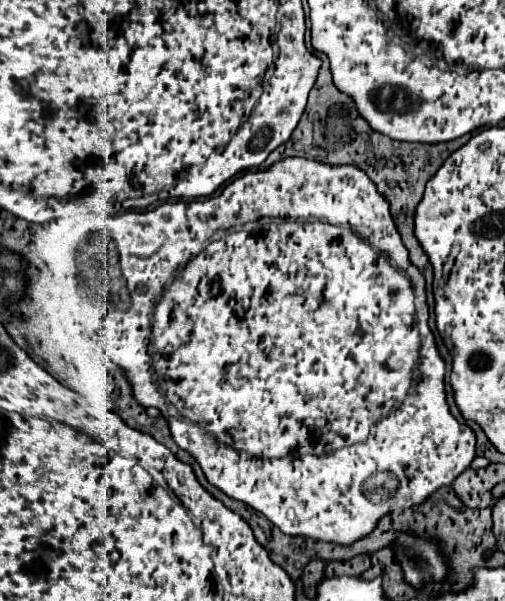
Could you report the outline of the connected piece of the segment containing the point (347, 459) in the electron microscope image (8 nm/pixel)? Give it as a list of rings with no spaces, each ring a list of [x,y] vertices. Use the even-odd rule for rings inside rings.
[[[286,157],[266,171],[246,173],[238,177],[218,197],[162,203],[152,211],[130,211],[118,217],[106,217],[106,233],[102,235],[114,241],[110,249],[118,253],[118,269],[114,269],[114,273],[118,273],[118,285],[114,285],[118,289],[118,305],[106,309],[106,317],[102,317],[100,321],[104,329],[104,351],[108,353],[110,347],[130,347],[130,383],[136,401],[142,399],[142,405],[158,407],[162,411],[162,415],[170,423],[172,439],[182,449],[192,453],[192,457],[200,463],[204,475],[214,487],[222,489],[228,497],[238,499],[252,509],[264,513],[286,535],[302,535],[316,541],[352,545],[354,541],[366,537],[376,527],[382,515],[394,509],[408,509],[410,505],[420,505],[430,493],[434,493],[434,489],[440,489],[442,485],[452,485],[452,481],[470,467],[474,459],[476,437],[472,429],[458,423],[448,409],[444,384],[446,366],[428,326],[429,307],[425,301],[416,301],[414,307],[412,284],[417,292],[425,293],[425,279],[417,267],[410,264],[408,250],[398,237],[398,229],[390,217],[386,199],[374,189],[368,175],[354,165],[330,167],[302,157]],[[264,217],[270,217],[274,221],[266,225],[260,233],[234,233],[220,241],[212,241],[208,249],[202,251],[204,243],[218,229],[246,225]],[[194,257],[198,257],[198,291],[190,291],[188,287],[176,283],[180,277],[178,273],[182,273],[182,269]],[[418,361],[423,380],[408,393],[412,385],[412,369],[418,365]]]

